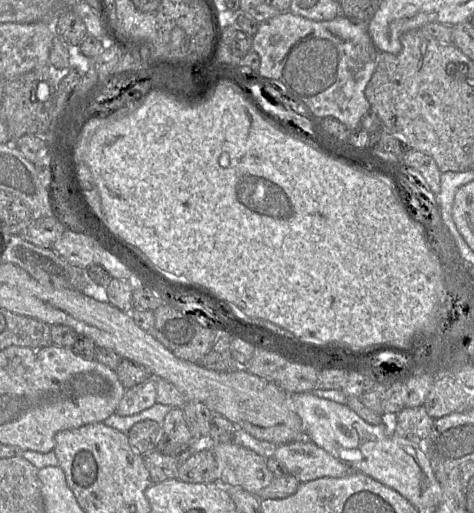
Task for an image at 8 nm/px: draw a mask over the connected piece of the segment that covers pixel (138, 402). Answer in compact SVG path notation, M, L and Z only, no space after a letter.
M151 378L126 390L116 409L116 413L121 416L131 416L149 409L156 404L156 379L161 378Z

